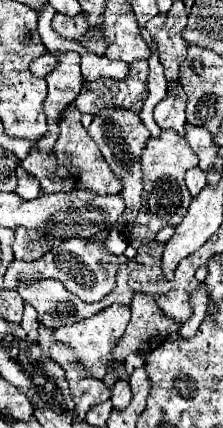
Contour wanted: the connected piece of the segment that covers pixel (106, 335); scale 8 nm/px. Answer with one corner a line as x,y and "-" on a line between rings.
112,304
108,306
106,310
94,314
92,318
86,318
82,322
76,322
72,326
62,326
58,330
54,330
54,338
60,342
60,344
66,344
70,346
74,352
76,352
76,358
78,358
78,364
82,366
82,370
88,374
88,376
96,376
98,380
104,380
106,374
114,372
118,380
128,380
130,376
126,374
126,368
124,364
116,362
112,356
114,356
114,346
118,344
118,340
122,338
124,330
126,330
126,324
130,320
130,306
124,306
124,304

